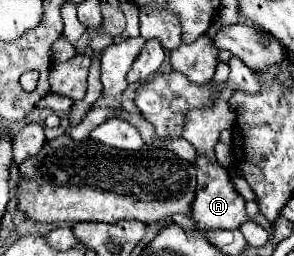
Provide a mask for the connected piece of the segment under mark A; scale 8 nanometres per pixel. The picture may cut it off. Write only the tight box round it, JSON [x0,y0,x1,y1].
[191,155,249,229]

